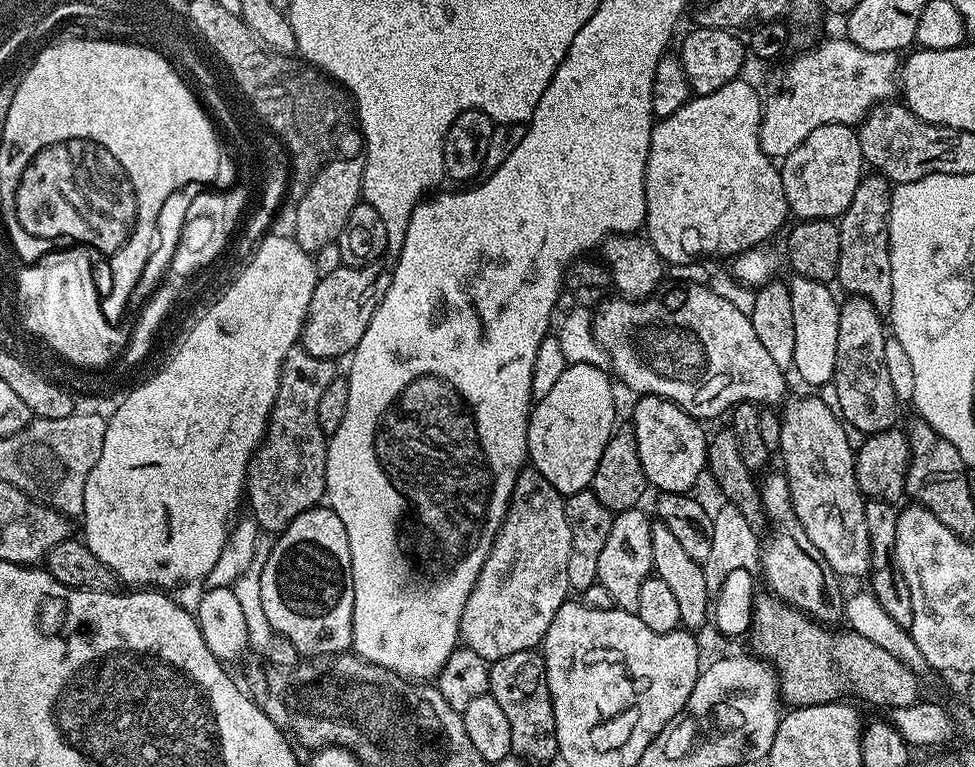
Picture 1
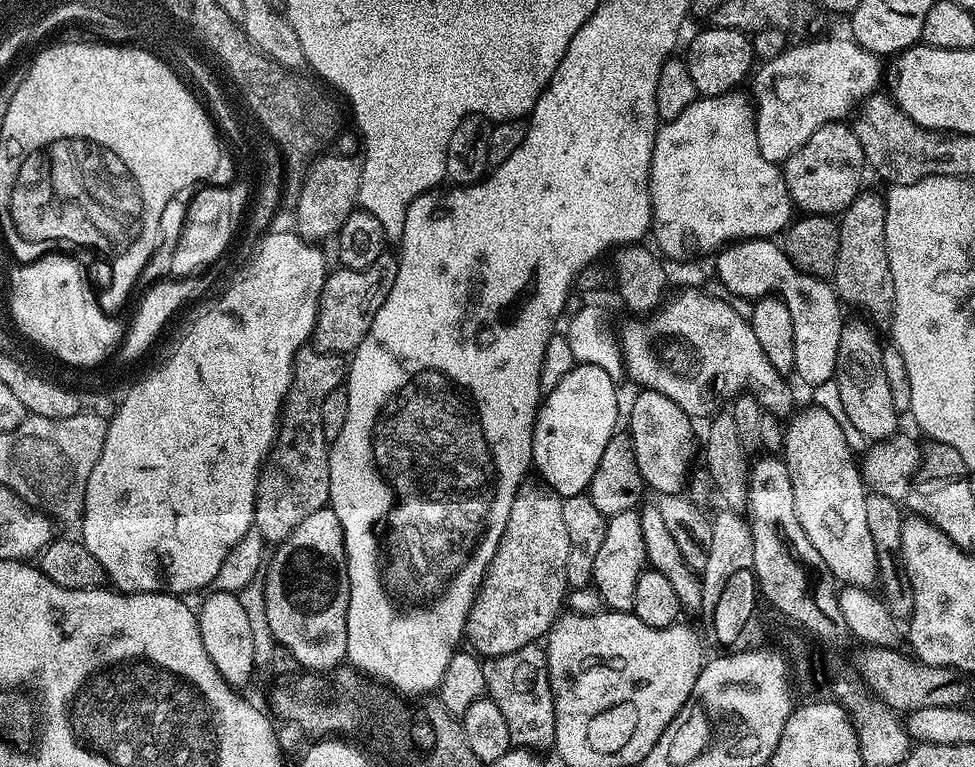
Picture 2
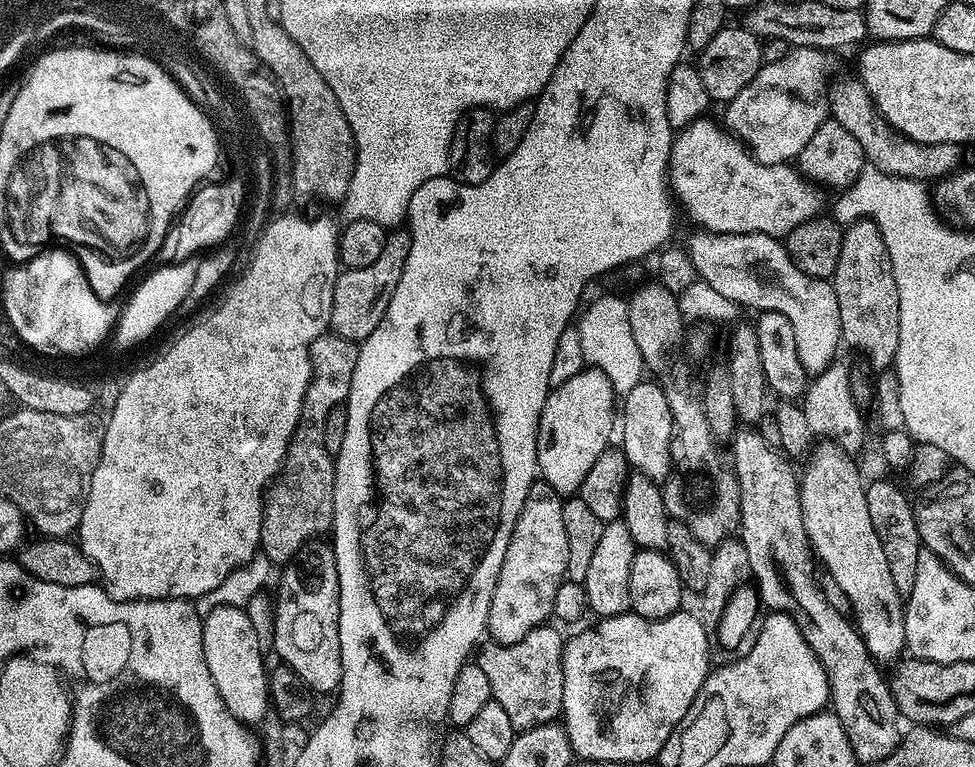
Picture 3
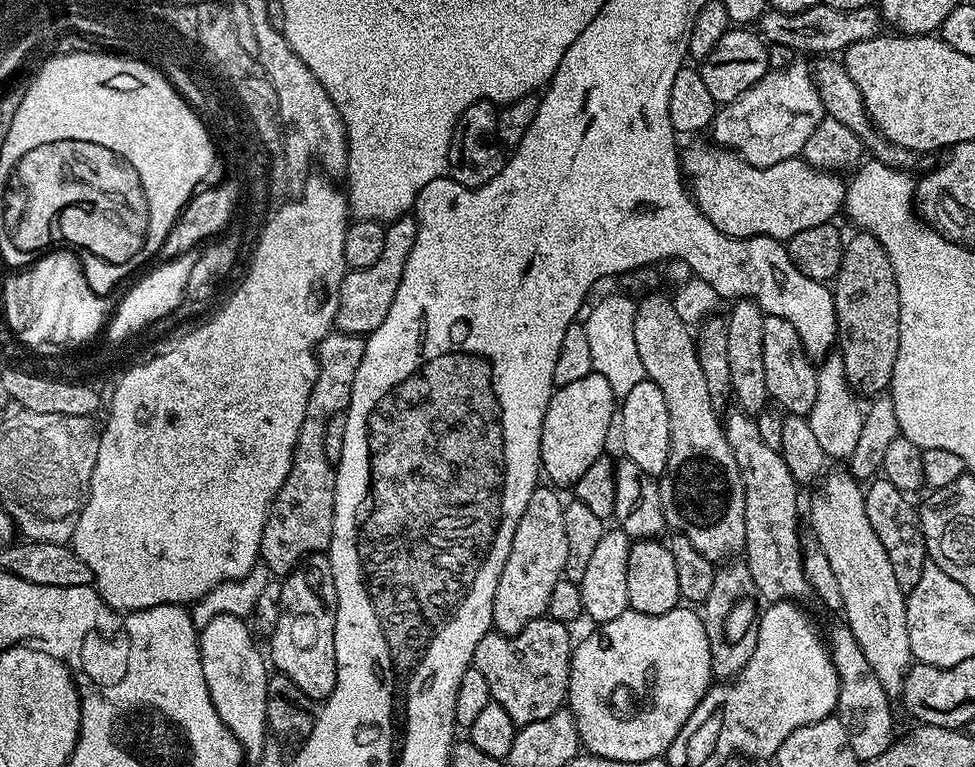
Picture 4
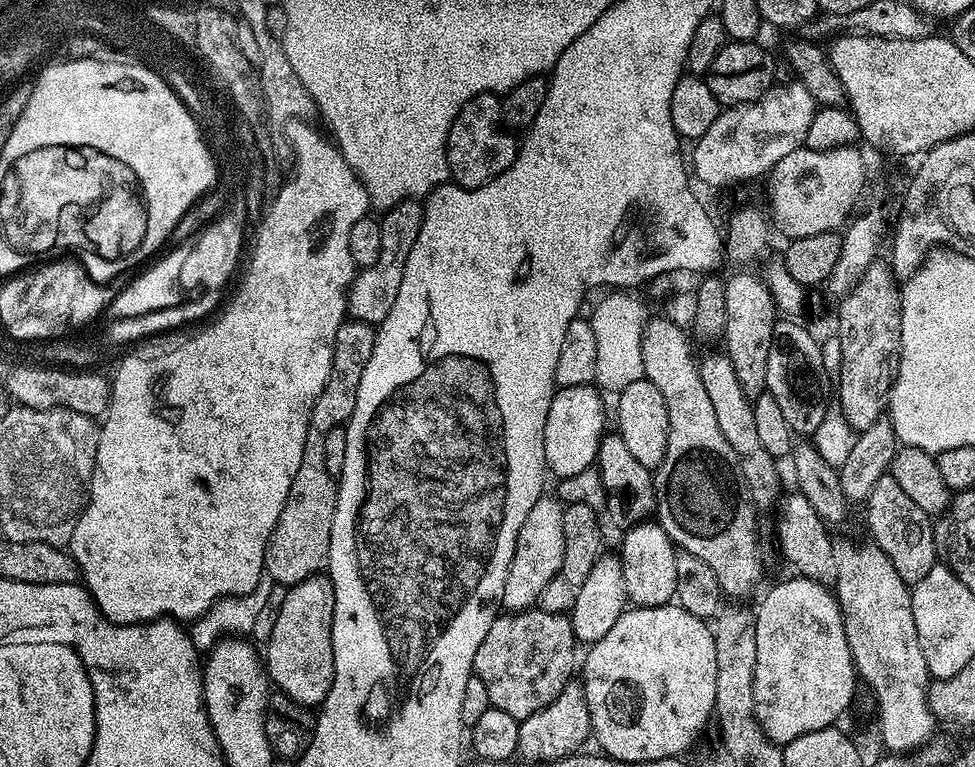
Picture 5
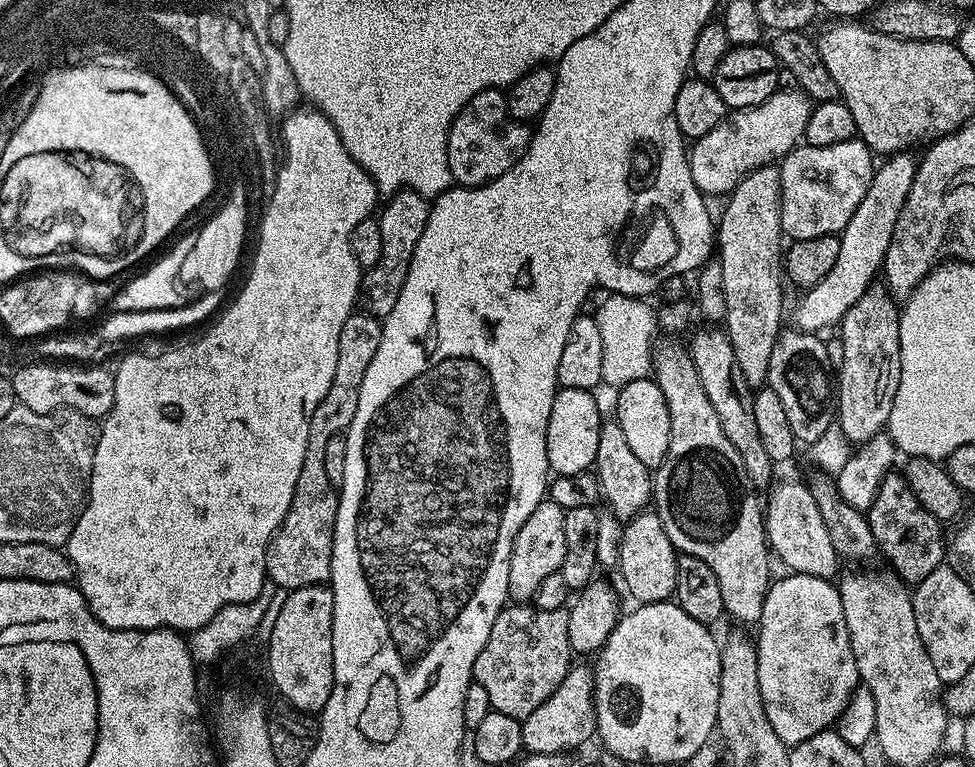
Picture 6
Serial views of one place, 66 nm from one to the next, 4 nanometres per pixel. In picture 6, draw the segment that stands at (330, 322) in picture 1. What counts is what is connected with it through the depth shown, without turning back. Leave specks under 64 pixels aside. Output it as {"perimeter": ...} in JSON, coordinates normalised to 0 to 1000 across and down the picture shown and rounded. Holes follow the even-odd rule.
{"perimeter":[[[422,248],[401,252],[397,261],[398,267],[388,276],[392,300],[392,336],[388,336],[385,347],[376,351],[371,360],[372,400],[387,415],[398,412],[400,404],[404,404],[404,394],[408,394],[408,383],[412,383],[412,373],[421,352],[421,336],[425,331],[425,321],[429,321],[429,310],[433,310],[433,300],[437,300],[441,270],[436,257]]]}

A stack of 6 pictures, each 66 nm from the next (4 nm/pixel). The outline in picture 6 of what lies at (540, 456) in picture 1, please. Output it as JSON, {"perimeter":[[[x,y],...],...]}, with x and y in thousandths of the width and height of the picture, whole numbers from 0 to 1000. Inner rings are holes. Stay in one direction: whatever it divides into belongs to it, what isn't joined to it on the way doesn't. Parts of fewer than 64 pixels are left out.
{"perimeter":[[[574,506],[570,512],[560,555],[562,608],[570,621],[602,615],[611,604],[617,541],[615,542],[615,532],[607,515],[601,507]]]}

